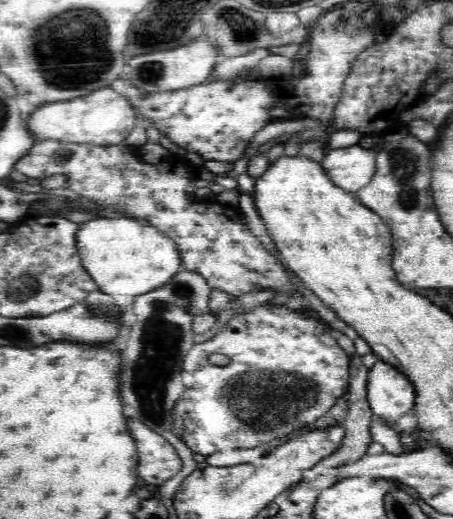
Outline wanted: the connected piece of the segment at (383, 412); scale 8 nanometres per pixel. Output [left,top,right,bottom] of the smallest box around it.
[367,360,416,423]

